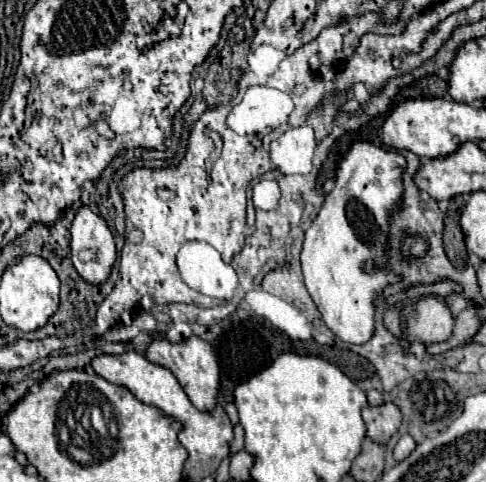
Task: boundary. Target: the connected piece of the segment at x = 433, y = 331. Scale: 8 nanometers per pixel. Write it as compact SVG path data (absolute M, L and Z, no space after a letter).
M422 299L402 309L402 321L410 335L426 345L450 339L454 317L440 299Z

